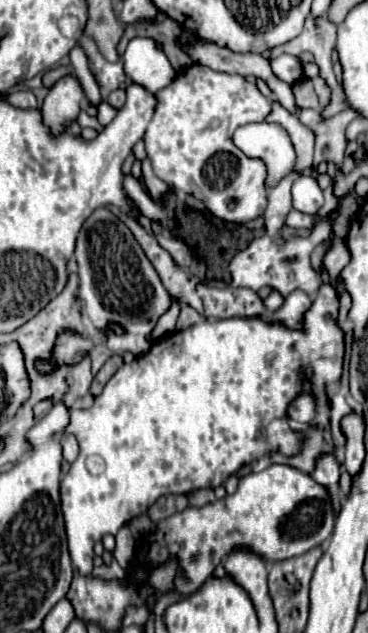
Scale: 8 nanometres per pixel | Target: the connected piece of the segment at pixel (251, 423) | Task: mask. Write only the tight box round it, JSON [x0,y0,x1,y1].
[61,285,345,575]

